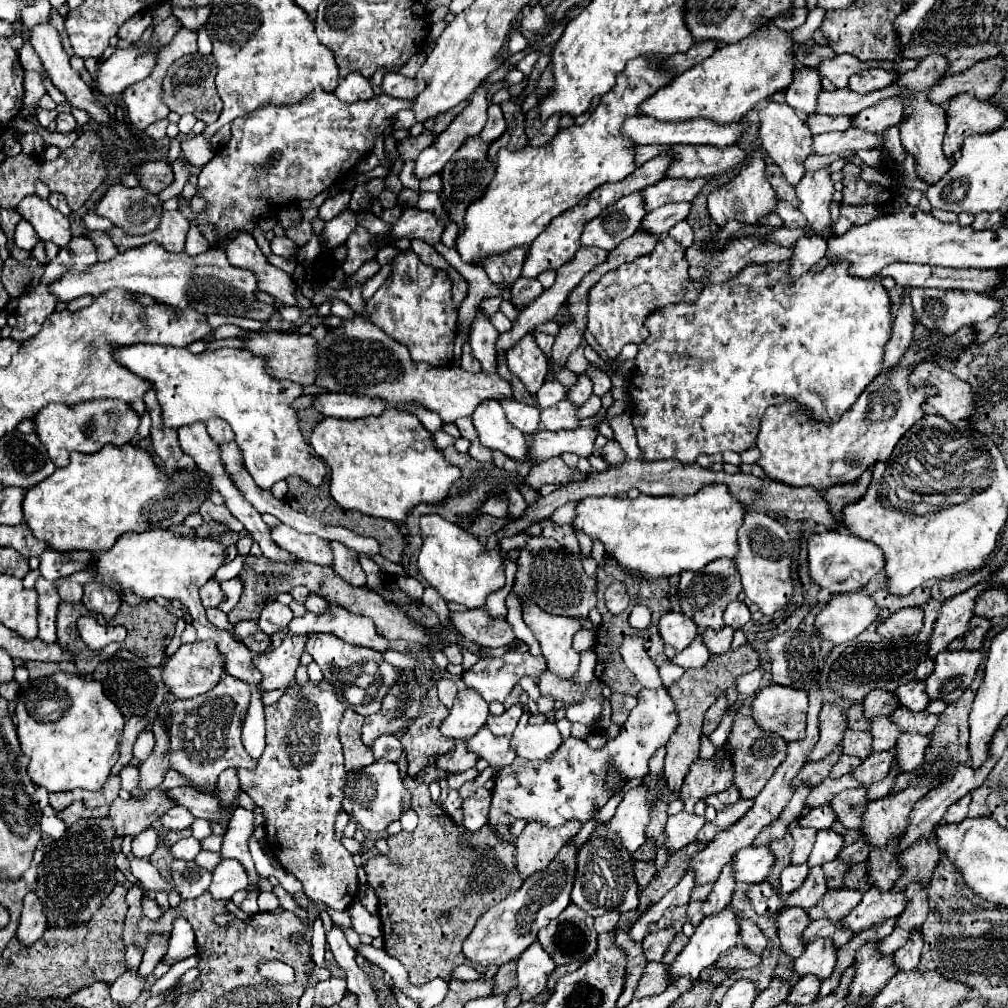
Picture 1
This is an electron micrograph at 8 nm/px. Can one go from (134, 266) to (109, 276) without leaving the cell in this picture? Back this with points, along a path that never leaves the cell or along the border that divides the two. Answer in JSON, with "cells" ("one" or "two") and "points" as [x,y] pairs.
{"cells":"one","points":[[120,270]]}

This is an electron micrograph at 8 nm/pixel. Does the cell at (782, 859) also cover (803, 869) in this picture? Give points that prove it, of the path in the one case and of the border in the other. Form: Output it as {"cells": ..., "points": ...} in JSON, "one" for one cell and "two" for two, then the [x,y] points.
{"cells":"two","points":[[779,892],[779,875],[781,874],[781,871],[785,867],[787,867],[787,865],[791,864]]}

